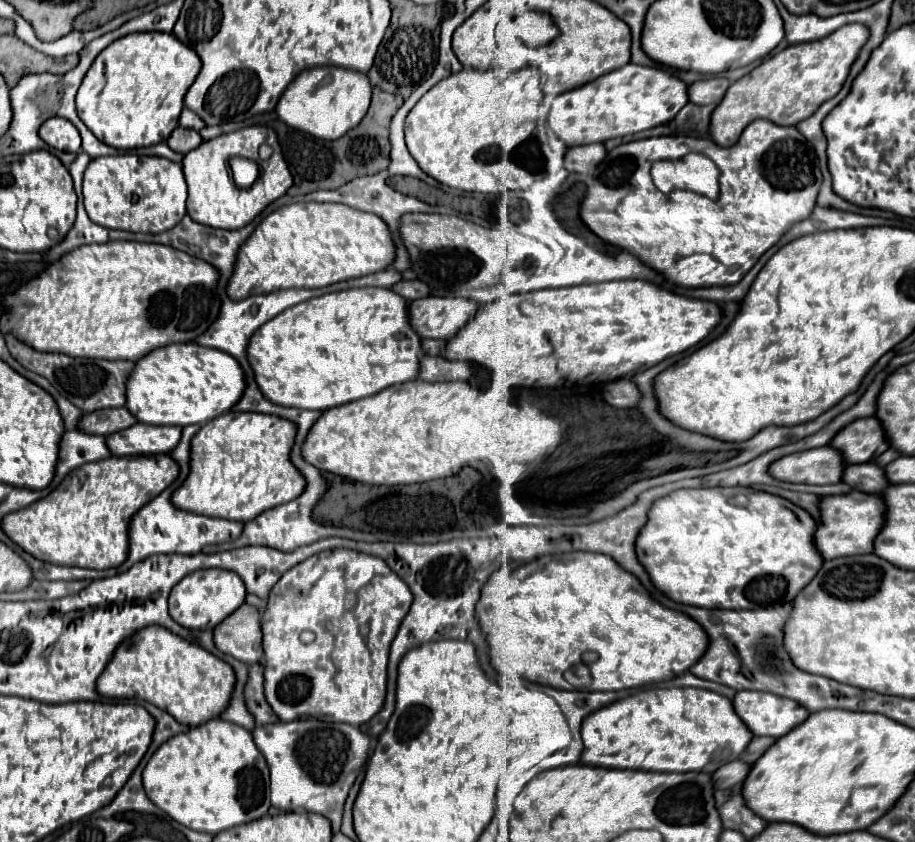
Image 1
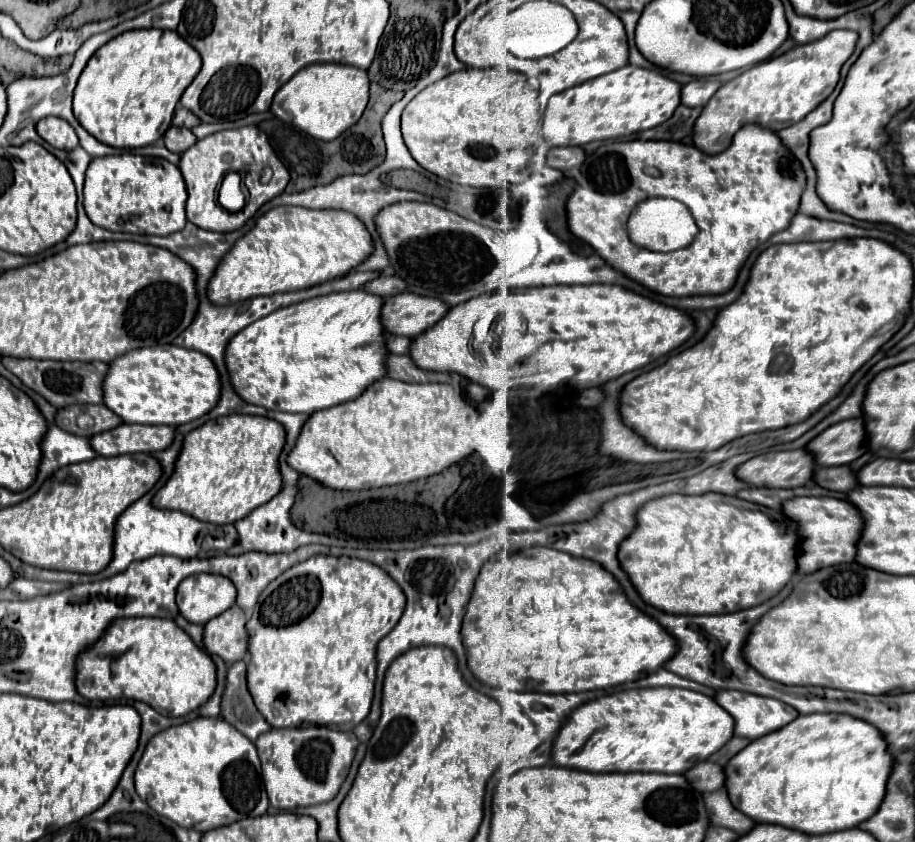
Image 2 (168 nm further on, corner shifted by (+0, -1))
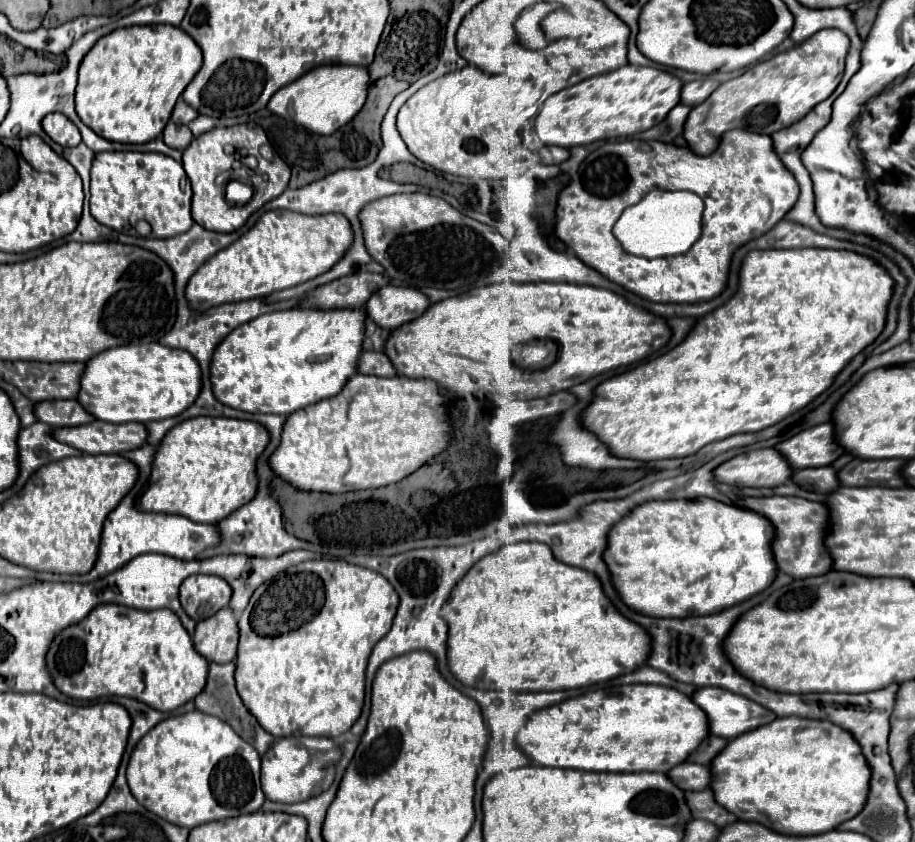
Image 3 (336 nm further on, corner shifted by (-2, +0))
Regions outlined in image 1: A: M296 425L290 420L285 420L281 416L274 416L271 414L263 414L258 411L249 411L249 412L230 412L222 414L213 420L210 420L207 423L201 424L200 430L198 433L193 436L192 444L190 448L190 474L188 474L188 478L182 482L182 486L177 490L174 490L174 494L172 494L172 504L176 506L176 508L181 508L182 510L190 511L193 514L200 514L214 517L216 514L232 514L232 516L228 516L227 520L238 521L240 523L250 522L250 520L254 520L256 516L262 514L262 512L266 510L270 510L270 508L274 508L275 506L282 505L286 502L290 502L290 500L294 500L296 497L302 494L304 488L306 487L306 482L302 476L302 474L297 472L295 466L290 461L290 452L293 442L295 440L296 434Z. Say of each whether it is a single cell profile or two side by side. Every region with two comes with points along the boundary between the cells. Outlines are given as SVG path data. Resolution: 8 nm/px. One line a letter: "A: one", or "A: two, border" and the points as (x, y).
A: one

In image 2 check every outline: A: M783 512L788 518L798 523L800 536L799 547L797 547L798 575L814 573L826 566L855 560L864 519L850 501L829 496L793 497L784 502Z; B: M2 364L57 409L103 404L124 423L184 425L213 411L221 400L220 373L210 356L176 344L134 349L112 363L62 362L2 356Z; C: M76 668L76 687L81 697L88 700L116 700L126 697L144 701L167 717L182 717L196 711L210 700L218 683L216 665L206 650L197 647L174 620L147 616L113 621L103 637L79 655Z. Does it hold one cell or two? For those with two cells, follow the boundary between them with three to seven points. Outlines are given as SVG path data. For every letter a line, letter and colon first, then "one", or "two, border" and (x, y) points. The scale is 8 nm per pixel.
A: one
B: two, border (109, 364), (108, 372), (102, 383), (103, 403)
C: one

